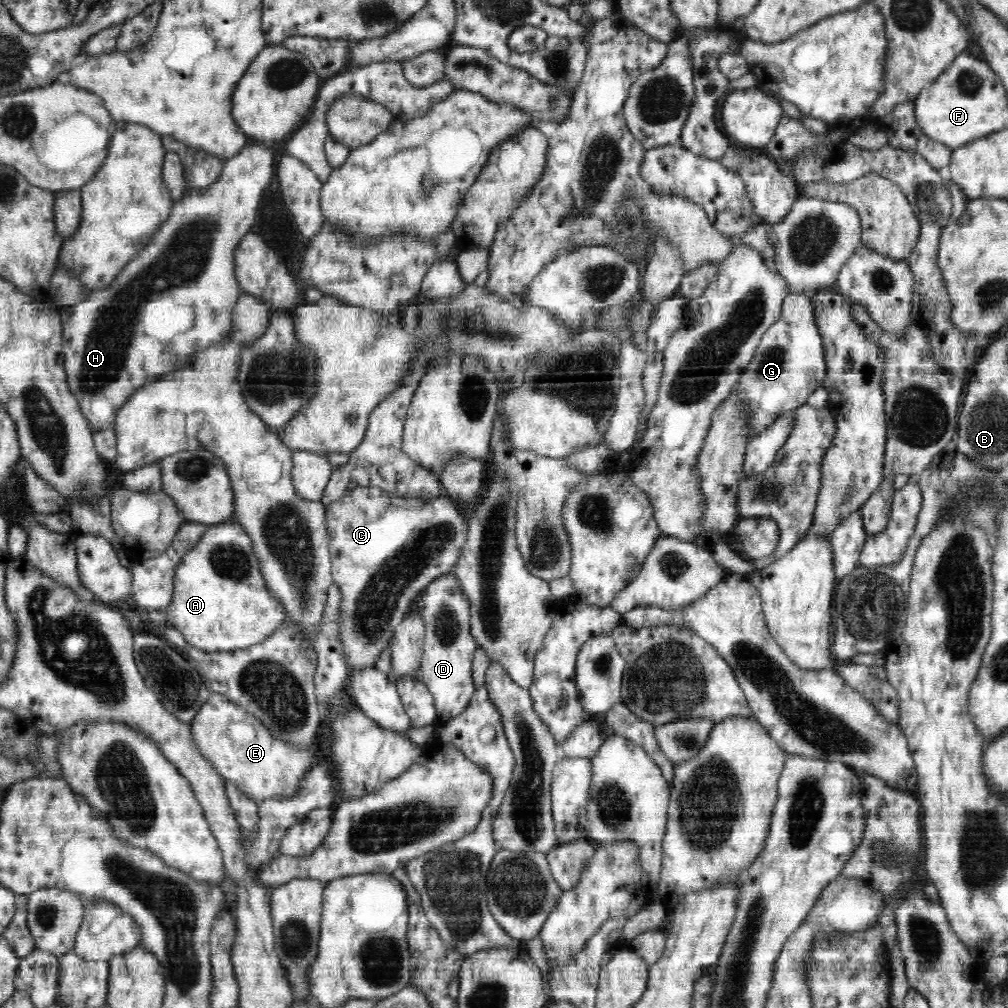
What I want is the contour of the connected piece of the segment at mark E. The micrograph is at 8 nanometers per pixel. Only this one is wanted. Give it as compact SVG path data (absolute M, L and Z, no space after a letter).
M211 693L189 727L195 748L212 763L214 770L224 779L235 782L255 801L293 797L299 791L301 780L317 764L316 744L298 750L297 746L274 738L258 718L220 693Z

